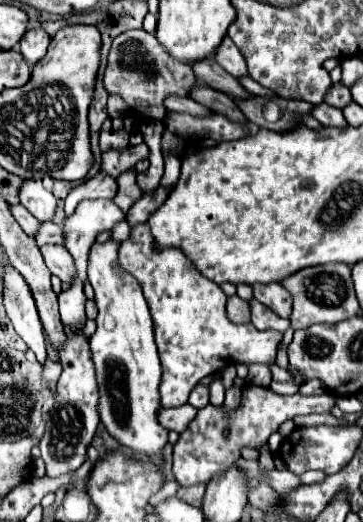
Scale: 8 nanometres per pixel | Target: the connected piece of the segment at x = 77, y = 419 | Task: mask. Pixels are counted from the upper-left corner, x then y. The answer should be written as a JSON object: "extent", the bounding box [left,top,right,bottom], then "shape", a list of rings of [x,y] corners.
{"extent":[39,331,99,475],"shape":[[[73,331],[67,335],[63,347],[59,347],[63,373],[57,381],[57,403],[49,413],[45,435],[39,443],[41,457],[47,467],[47,475],[63,475],[75,471],[85,461],[87,445],[91,443],[99,425],[99,387],[95,379],[95,365],[91,363],[89,339],[83,331]]]}

